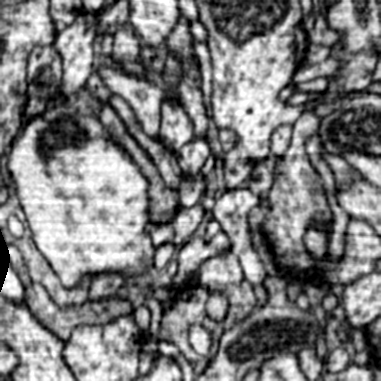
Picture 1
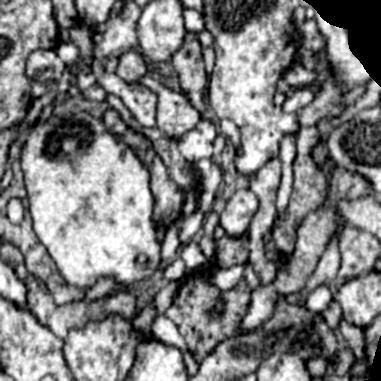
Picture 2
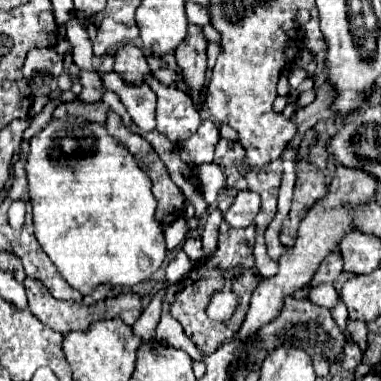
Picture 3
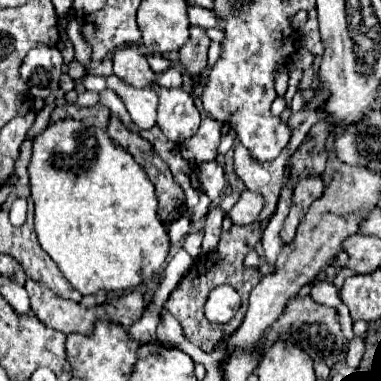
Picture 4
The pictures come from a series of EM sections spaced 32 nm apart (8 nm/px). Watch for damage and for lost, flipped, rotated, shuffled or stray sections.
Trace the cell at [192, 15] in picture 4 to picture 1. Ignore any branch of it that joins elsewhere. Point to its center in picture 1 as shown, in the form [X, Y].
[188, 5]

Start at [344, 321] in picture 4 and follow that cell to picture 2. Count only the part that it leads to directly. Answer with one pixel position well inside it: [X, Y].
[333, 314]

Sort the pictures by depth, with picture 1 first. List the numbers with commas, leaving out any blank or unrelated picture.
1, 2, 3, 4

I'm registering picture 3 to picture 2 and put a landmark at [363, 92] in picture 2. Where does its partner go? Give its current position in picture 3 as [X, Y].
[366, 91]

